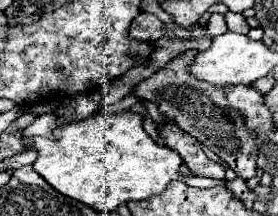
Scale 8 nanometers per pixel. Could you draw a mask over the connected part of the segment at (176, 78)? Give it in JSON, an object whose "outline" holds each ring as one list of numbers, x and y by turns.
{"outline":[[186,50,180,56,172,58,164,68,154,72,150,78,142,80,134,86,134,96,146,102,152,102,160,108,162,114,176,120,176,124,182,130,188,130,196,140,200,140,204,146,208,146,212,152,216,152,232,170,248,180,256,176,256,146,252,134,244,128,244,120,236,110,232,110,224,98,224,92,216,86,198,80,188,72,192,66,192,60,196,58,198,50]]}

